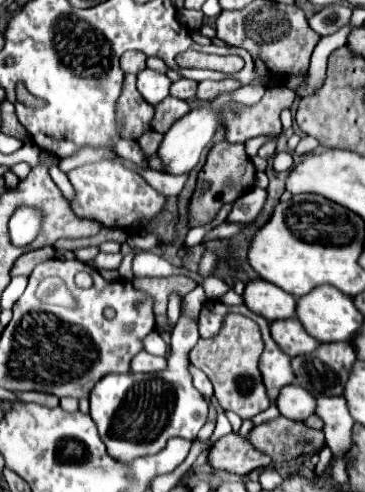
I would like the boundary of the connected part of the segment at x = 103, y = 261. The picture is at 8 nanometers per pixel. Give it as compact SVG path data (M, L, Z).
M99 253L95 257L97 269L119 269L123 255L121 253Z

